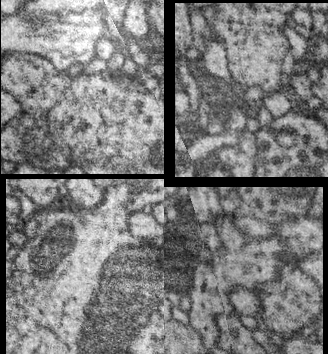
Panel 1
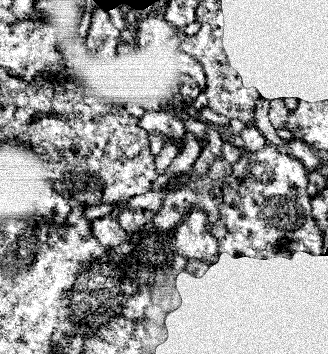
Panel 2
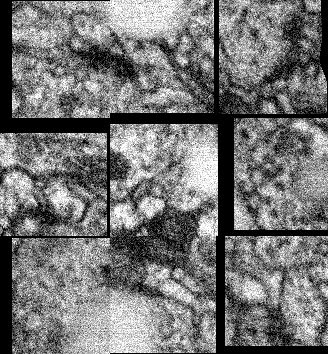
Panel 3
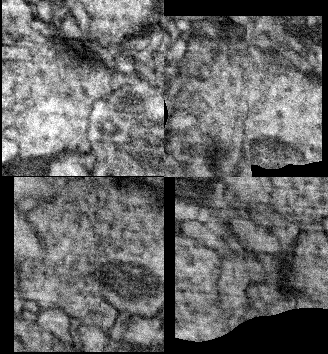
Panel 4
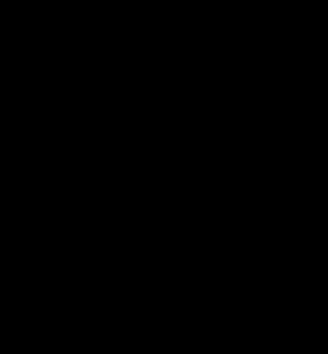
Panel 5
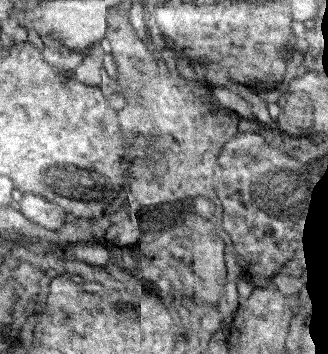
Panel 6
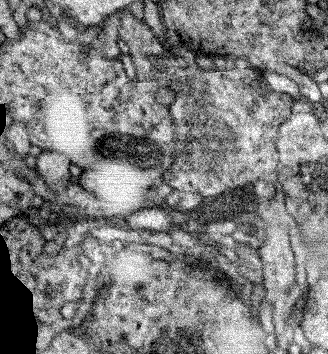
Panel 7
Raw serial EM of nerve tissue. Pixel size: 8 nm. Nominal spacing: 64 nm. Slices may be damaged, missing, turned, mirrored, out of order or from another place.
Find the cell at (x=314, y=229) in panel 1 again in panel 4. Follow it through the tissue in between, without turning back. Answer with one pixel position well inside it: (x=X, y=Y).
(x=144, y=166)

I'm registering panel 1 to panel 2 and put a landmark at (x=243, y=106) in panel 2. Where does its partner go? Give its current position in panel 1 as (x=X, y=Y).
(x=267, y=72)

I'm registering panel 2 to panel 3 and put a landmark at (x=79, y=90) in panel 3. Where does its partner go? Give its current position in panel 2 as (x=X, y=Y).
(x=49, y=110)

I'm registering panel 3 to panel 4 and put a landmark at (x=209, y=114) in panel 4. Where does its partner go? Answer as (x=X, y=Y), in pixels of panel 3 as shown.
(x=49, y=298)

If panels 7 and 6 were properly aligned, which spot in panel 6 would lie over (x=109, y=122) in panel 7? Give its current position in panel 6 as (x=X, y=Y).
(x=55, y=151)

